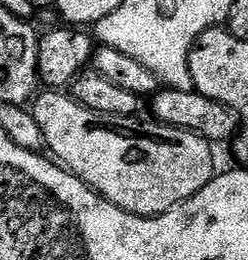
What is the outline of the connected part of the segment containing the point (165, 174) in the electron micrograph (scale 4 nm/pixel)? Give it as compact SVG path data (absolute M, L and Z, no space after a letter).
M62 90L43 91L33 101L32 111L44 130L46 148L54 151L53 159L125 212L164 214L195 196L216 175L211 141L196 132L169 128L150 118L100 114Z

